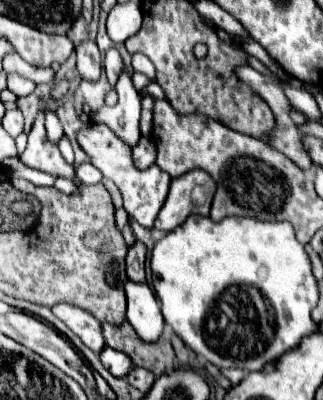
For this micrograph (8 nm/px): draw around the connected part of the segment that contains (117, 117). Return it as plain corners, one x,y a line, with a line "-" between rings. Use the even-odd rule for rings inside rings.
124,68
120,72
118,84
118,104
113,107
102,106
92,114
93,120
110,126
126,144
136,146
140,138
140,92
134,88
132,76

